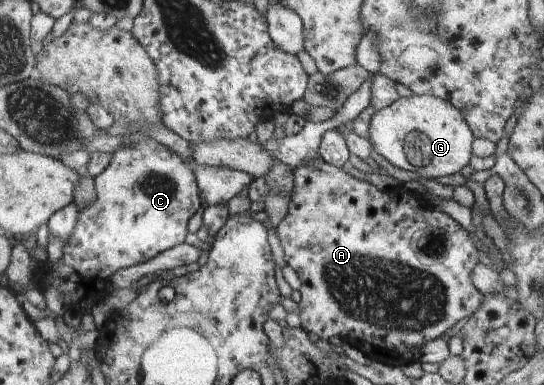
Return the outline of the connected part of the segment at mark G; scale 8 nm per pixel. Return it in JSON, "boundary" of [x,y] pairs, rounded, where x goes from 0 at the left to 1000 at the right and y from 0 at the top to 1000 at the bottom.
{"boundary":[[[761,242],[754,252],[735,255],[724,273],[693,288],[680,335],[680,369],[693,397],[722,431],[737,442],[763,447],[776,462],[796,468],[836,455],[851,434],[860,434],[866,413],[869,413],[869,366],[873,366],[875,353],[868,345],[847,288],[829,265],[818,262],[816,255]]]}

